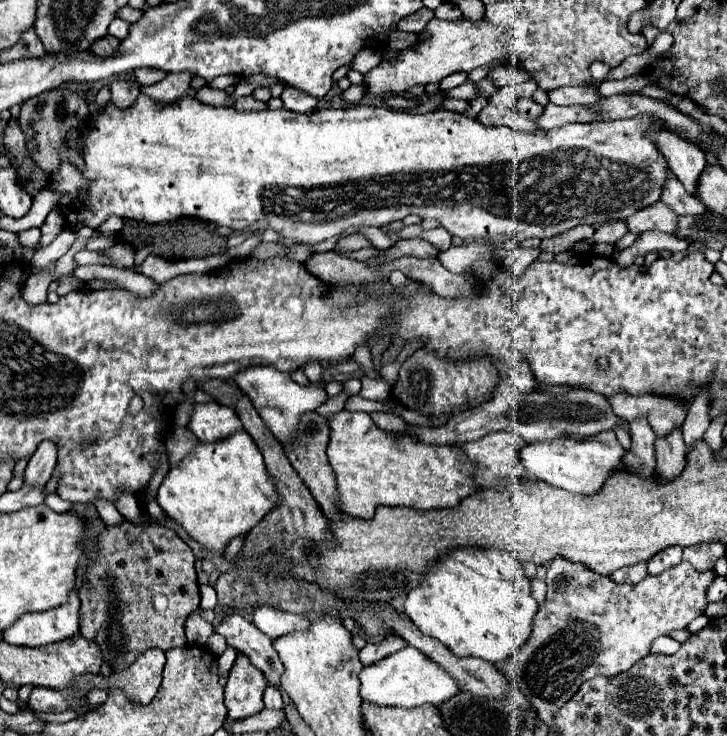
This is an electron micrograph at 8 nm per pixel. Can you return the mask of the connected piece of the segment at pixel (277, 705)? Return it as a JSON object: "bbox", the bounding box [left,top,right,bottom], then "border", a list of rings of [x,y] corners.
{"bbox":[263,686,283,710],"border":[[[267,686],[265,694],[263,694],[263,702],[265,702],[265,708],[269,708],[269,710],[281,710],[283,708],[283,698],[281,698],[279,688]]]}

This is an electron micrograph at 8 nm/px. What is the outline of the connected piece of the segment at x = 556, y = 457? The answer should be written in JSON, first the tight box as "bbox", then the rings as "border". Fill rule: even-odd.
{"bbox":[521,430,625,496],"border":[[[601,430],[591,438],[585,440],[555,440],[553,444],[529,444],[521,450],[521,460],[525,468],[537,476],[539,480],[569,490],[569,492],[581,492],[585,496],[597,494],[607,478],[611,478],[615,472],[621,470],[621,460],[625,456],[623,446],[617,442],[613,430]]]}

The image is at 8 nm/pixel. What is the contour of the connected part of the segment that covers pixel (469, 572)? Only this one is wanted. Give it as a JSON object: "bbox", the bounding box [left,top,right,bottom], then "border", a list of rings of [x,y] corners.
{"bbox":[405,548,539,662],"border":[[[459,548],[433,564],[429,568],[429,576],[407,594],[405,600],[405,614],[415,622],[415,626],[425,632],[427,636],[445,644],[455,656],[475,656],[489,662],[501,662],[513,654],[517,654],[531,634],[533,616],[537,614],[539,606],[531,598],[531,582],[525,578],[523,568],[509,552],[489,550],[475,550],[475,548]]]}

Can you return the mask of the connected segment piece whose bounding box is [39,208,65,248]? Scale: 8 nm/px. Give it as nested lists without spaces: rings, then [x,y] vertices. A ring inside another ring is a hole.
[[[55,208],[55,210],[47,216],[45,224],[41,226],[41,242],[39,242],[39,248],[49,246],[49,244],[53,242],[53,238],[63,230],[63,224],[65,224],[65,218],[63,218],[63,214]]]

